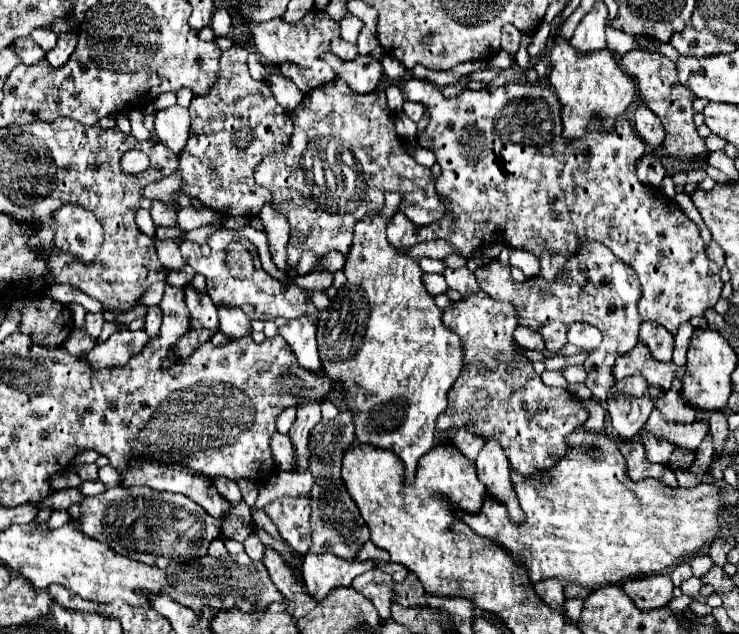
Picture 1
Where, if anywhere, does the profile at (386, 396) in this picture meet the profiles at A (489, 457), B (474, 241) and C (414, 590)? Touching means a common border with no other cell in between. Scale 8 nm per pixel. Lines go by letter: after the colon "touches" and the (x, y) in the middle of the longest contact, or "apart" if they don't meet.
A: apart
B: touches (386, 235)
C: apart

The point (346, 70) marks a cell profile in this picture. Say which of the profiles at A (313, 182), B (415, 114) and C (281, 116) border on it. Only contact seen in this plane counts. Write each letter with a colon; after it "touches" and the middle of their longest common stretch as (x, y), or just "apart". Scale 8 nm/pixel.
A: touches (353, 90)
B: apart
C: apart

